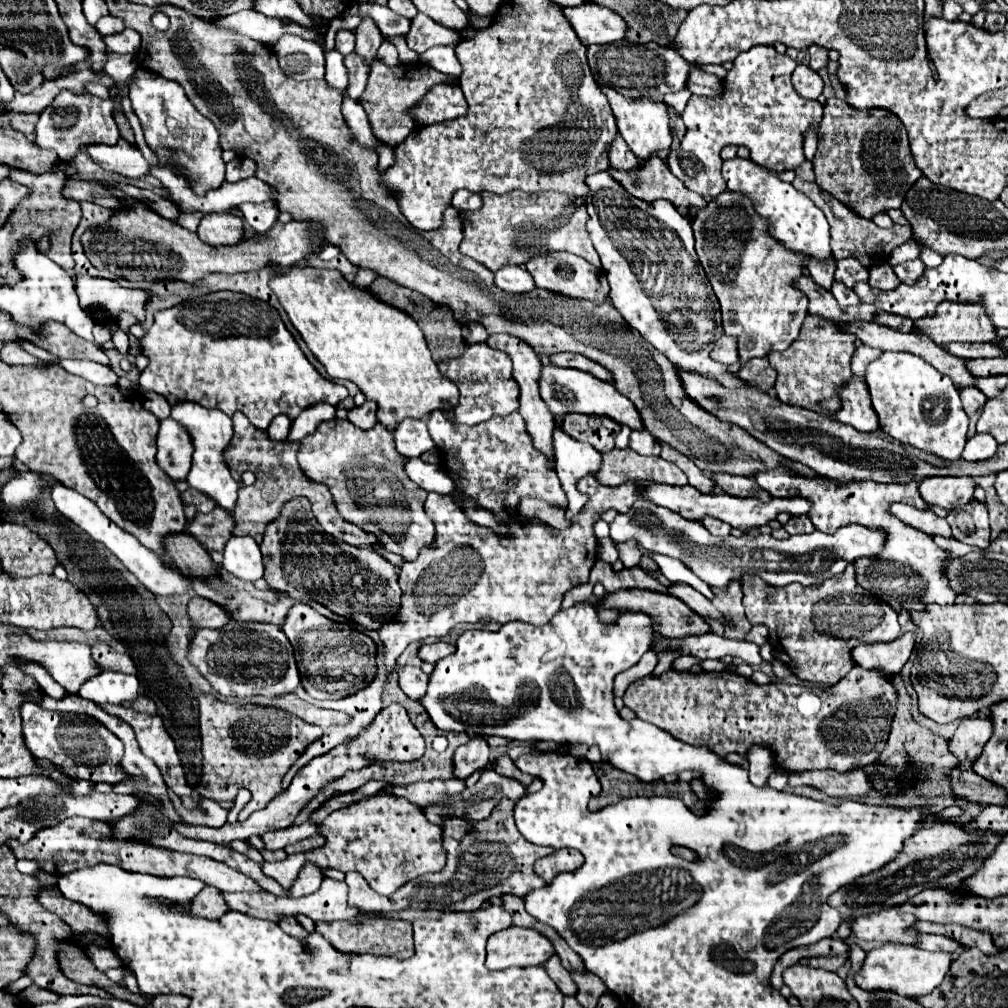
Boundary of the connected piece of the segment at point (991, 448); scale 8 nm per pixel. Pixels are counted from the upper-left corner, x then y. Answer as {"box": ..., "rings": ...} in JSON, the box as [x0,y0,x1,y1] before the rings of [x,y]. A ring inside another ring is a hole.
{"box":[963,434,997,462],"rings":[[[975,434],[965,444],[963,460],[971,460],[971,462],[987,460],[987,458],[991,458],[995,454],[995,450],[997,450],[997,442],[993,440],[993,436],[989,436],[989,434]]]}

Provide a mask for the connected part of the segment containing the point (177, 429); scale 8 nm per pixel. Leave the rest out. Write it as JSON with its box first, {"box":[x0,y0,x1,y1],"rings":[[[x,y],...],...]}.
{"box":[157,418,193,482],"rings":[[[165,418],[157,436],[157,464],[175,482],[185,480],[191,468],[193,442],[181,424]]]}

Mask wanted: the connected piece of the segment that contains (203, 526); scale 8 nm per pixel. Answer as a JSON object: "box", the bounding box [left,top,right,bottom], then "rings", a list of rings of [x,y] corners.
{"box":[189,506,235,552],"rings":[[[217,506],[209,514],[197,514],[197,520],[189,524],[189,532],[205,544],[209,552],[223,552],[227,540],[233,536],[235,518],[225,508]]]}

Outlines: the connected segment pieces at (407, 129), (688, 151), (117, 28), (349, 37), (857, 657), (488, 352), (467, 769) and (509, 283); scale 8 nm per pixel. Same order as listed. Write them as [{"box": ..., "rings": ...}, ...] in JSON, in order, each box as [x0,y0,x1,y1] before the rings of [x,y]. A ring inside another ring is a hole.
[{"box":[359,60,459,146],"rings":[[[375,60],[371,64],[369,82],[367,88],[359,100],[359,104],[365,108],[369,122],[373,124],[373,132],[381,136],[391,146],[399,146],[405,136],[409,136],[415,130],[415,120],[409,114],[409,110],[417,108],[417,104],[423,100],[425,92],[437,84],[459,84],[457,76],[441,74],[429,64],[415,64],[415,66],[387,66],[383,60]]]},{"box":[669,46,823,198],"rings":[[[753,46],[747,52],[741,52],[735,58],[733,68],[725,76],[725,96],[717,100],[709,100],[703,96],[691,96],[687,108],[683,112],[683,122],[687,126],[687,134],[681,140],[681,146],[675,152],[669,152],[669,168],[671,172],[693,192],[715,198],[719,192],[726,190],[726,183],[721,174],[723,161],[720,153],[723,146],[730,144],[745,146],[750,151],[750,159],[777,174],[785,170],[795,170],[805,162],[803,142],[811,124],[821,124],[823,120],[823,106],[817,100],[807,100],[799,96],[791,84],[791,72],[795,70],[797,62],[791,60],[787,54],[779,54],[773,46]]]},{"box":[95,14,125,36],"rings":[[[107,14],[107,16],[103,16],[103,18],[95,24],[95,28],[99,30],[101,36],[109,36],[109,34],[117,34],[117,32],[121,32],[121,30],[125,28],[125,24],[123,24],[121,18]]]},{"box":[335,30,355,56],"rings":[[[339,30],[335,38],[335,50],[349,56],[355,50],[355,34],[351,30]]]},{"box":[853,632,915,676],"rings":[[[905,632],[893,642],[857,644],[853,648],[853,660],[863,668],[881,668],[891,676],[899,674],[915,648],[915,632]]]},{"box":[437,342,517,426],"rings":[[[487,342],[467,344],[465,352],[457,358],[449,358],[445,362],[437,364],[441,374],[447,376],[457,388],[459,388],[459,404],[451,410],[453,412],[453,424],[455,420],[459,424],[473,426],[481,420],[487,420],[495,414],[509,414],[517,410],[517,382],[511,376],[511,360],[505,356],[505,352],[499,352],[491,348]]]},{"box":[455,736,489,780],"rings":[[[473,736],[455,752],[455,776],[465,780],[473,772],[483,770],[487,762],[489,762],[487,740],[483,736]]]},{"box":[495,266,537,294],"rings":[[[505,266],[505,268],[497,270],[495,284],[501,290],[511,292],[511,294],[527,294],[537,288],[533,276],[529,276],[529,272],[521,266]]]}]

